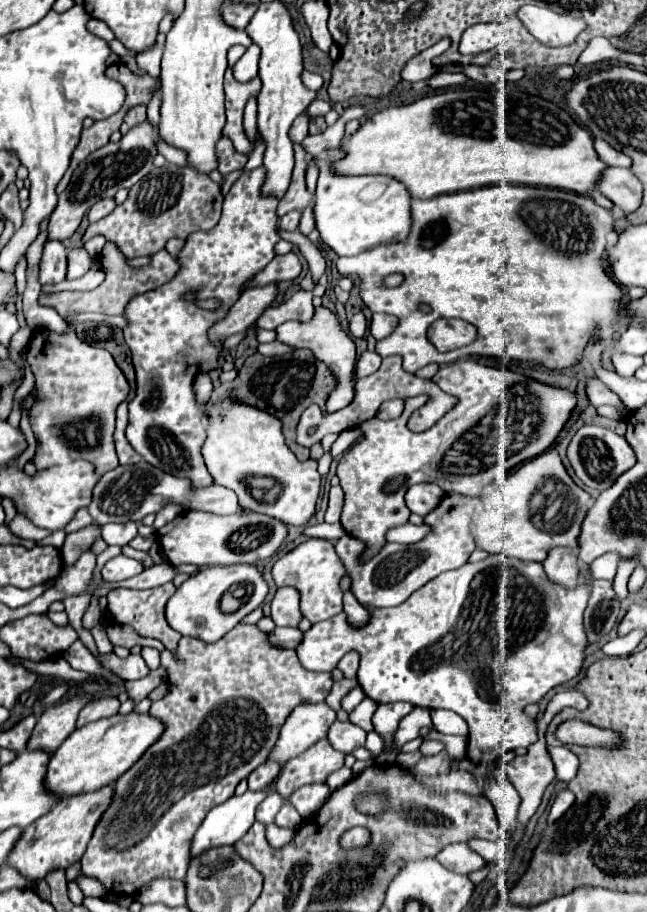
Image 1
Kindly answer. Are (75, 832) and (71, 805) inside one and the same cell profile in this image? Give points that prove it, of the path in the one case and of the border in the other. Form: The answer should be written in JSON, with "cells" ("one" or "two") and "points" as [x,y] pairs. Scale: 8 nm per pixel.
{"cells":"one","points":[[75,819]]}

